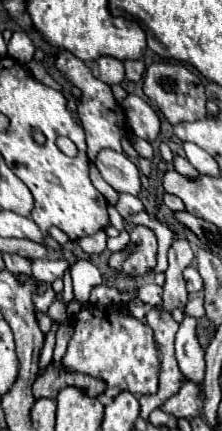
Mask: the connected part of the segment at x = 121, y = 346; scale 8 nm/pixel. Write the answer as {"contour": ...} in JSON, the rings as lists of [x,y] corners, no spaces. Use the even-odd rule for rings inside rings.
{"contour":[[[82,306],[74,316],[74,334],[68,342],[68,350],[62,358],[62,366],[68,372],[80,372],[106,382],[104,394],[116,398],[128,390],[132,394],[156,394],[160,356],[150,326],[136,320],[124,306],[98,308]]]}

